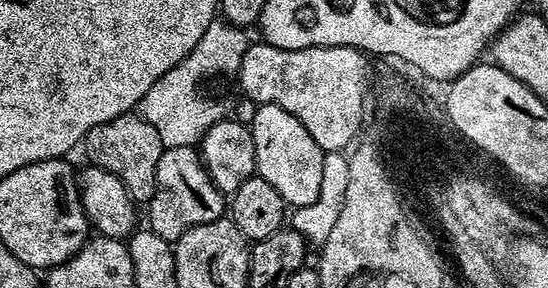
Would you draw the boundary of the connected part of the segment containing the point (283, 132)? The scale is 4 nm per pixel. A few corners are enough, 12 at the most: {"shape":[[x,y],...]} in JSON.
{"shape":[[258,105],[257,176],[294,209],[320,195],[324,150],[296,115]]}

